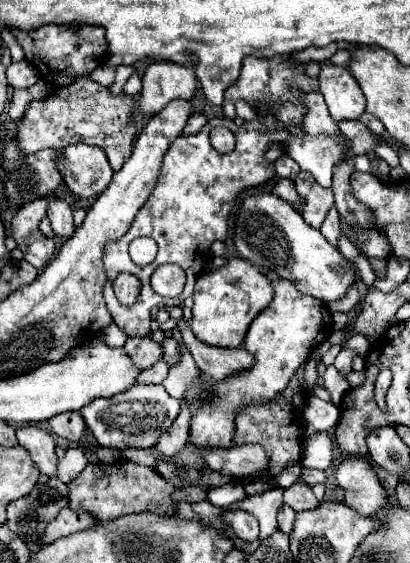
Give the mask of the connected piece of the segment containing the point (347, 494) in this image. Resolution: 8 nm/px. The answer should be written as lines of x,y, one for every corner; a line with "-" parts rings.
366,457
344,459
336,469
336,483
344,489
344,503
352,505
358,513
376,515
390,503
388,491

